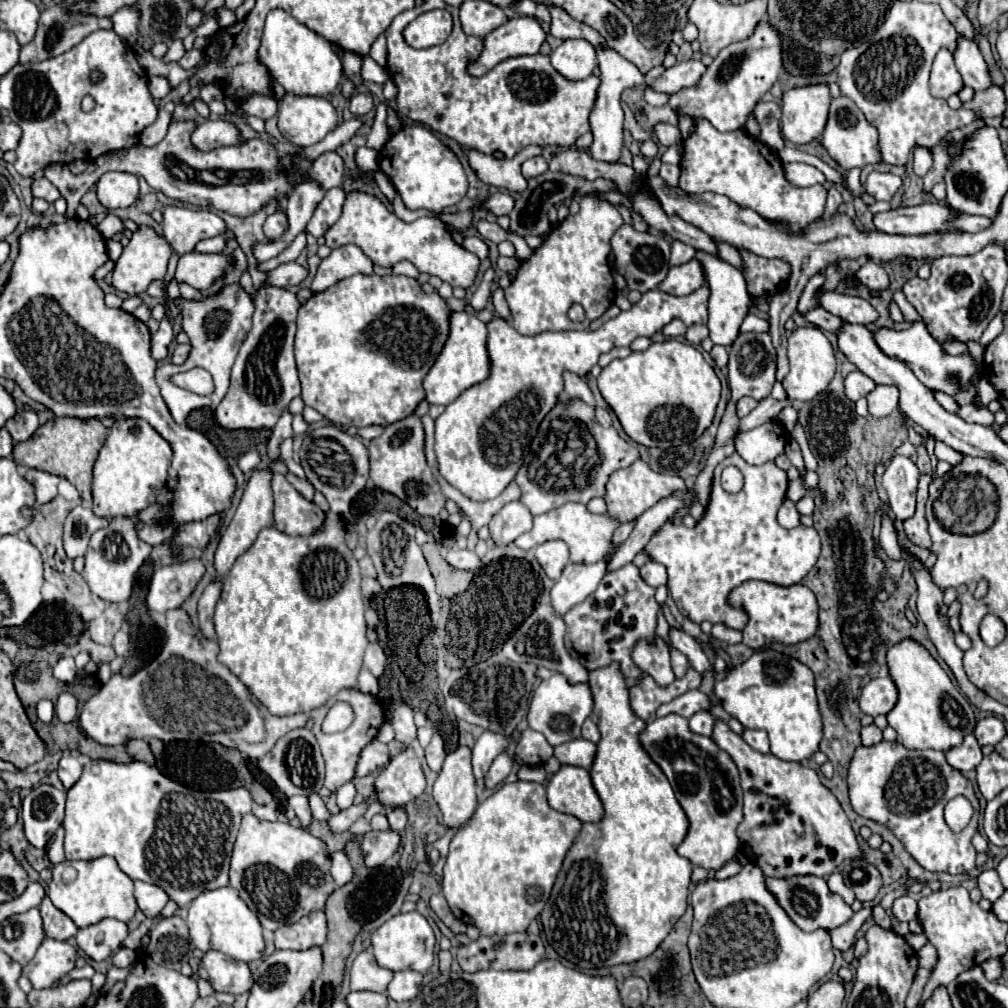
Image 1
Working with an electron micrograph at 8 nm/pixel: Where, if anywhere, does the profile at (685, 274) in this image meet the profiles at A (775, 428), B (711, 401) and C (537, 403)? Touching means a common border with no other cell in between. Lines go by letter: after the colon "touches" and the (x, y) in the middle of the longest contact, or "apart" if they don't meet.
A: apart
B: apart
C: touches (680, 295)

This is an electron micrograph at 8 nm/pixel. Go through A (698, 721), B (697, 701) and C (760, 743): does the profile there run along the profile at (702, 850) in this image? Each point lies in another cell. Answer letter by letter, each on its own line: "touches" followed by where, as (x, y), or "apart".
A: touches (695, 732)
B: touches (674, 713)
C: apart

